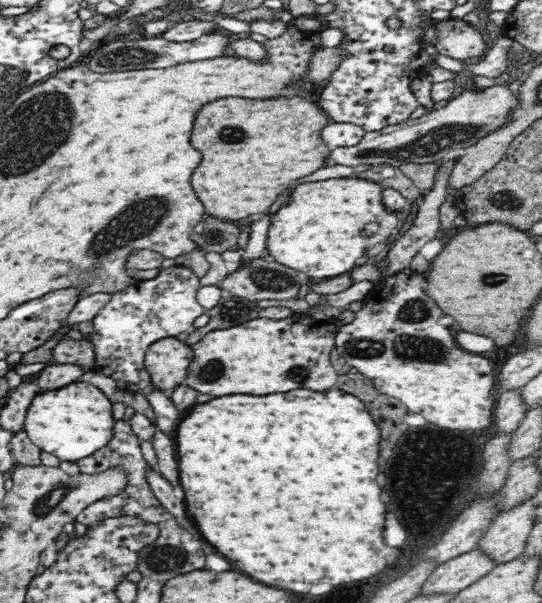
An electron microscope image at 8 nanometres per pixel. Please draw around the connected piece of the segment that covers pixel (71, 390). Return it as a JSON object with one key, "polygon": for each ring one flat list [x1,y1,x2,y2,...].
{"polygon":[[78,381,59,389,46,392,40,391,30,401,23,429,32,440,32,443,38,446,41,451,52,453,52,455,59,457,61,461,77,462,79,459,92,455,112,439,113,425,114,419,112,418,112,404,110,404,110,400,94,385]]}

